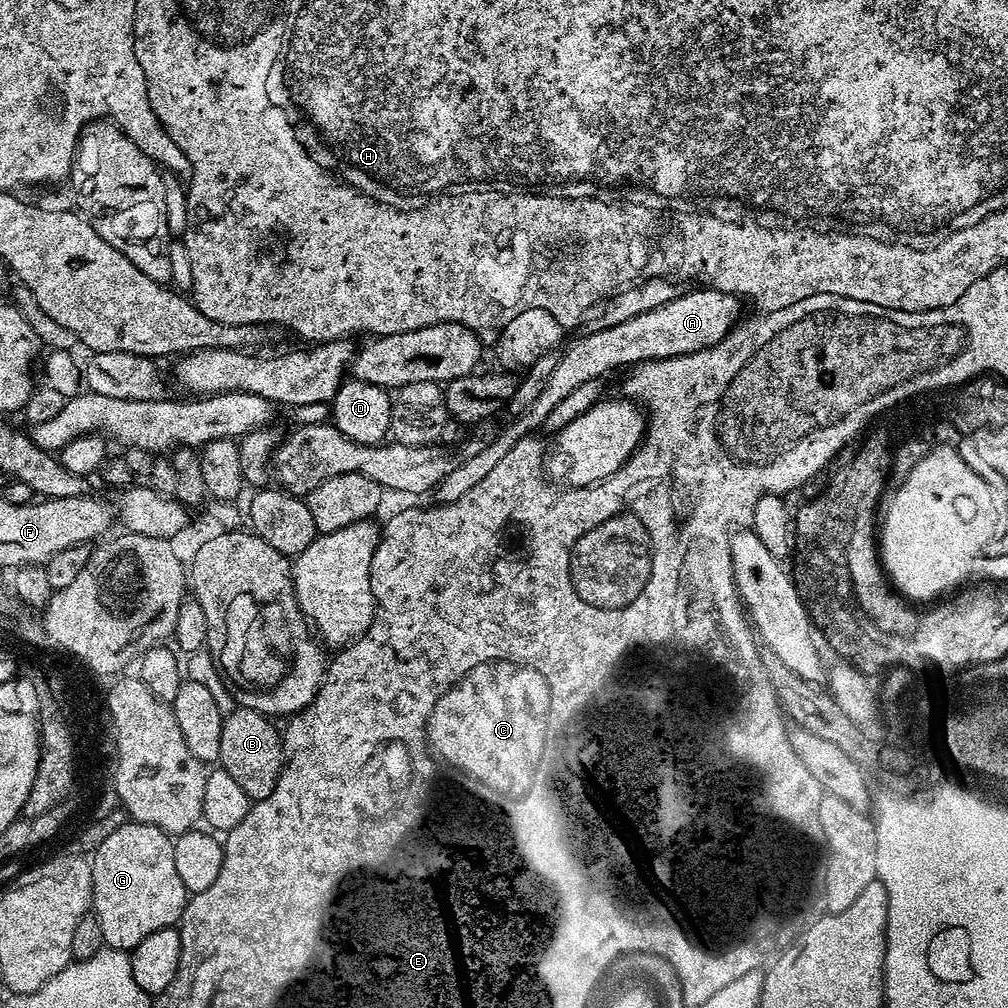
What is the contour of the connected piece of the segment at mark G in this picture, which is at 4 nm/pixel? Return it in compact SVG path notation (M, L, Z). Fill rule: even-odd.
M127 822L119 826L114 834L99 846L90 856L92 866L92 906L98 926L102 926L102 938L109 948L117 948L120 952L131 953L132 949L142 942L142 938L150 938L154 930L170 928L180 923L180 916L188 905L190 893L182 886L182 878L178 874L174 862L174 840L169 833L158 826Z

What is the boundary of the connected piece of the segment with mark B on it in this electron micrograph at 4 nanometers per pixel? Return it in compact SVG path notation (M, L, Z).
M237 707L222 722L222 743L218 746L220 755L218 764L246 790L249 801L268 800L270 794L274 794L274 786L278 786L278 778L284 769L284 737L279 727L275 728L273 721L265 716L263 712L256 712L253 708Z

